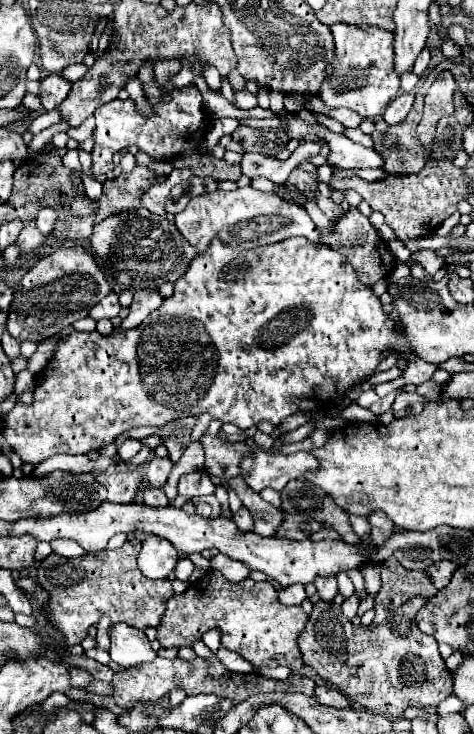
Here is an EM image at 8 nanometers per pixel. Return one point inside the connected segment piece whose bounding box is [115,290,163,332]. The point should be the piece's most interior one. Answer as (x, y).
(145, 301)

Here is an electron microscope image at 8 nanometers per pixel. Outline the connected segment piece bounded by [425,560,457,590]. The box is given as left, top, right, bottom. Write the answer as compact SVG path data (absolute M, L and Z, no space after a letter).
M441 560L441 562L435 562L433 566L429 566L425 572L427 572L427 576L431 578L433 586L435 586L437 590L441 590L441 588L445 588L445 586L449 584L455 568L457 568L457 566L453 566L453 562Z

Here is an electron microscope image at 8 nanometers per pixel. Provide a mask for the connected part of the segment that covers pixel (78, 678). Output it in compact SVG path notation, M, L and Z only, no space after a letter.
M71 668L71 684L75 688L85 688L89 682L93 682L93 678L89 678L89 674L85 674L85 670L73 670Z

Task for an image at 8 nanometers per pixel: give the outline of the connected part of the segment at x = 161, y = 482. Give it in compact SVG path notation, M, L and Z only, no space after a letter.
M153 456L147 464L147 472L145 472L145 482L149 488L163 488L167 482L167 476L171 472L171 460L169 458L157 458Z

